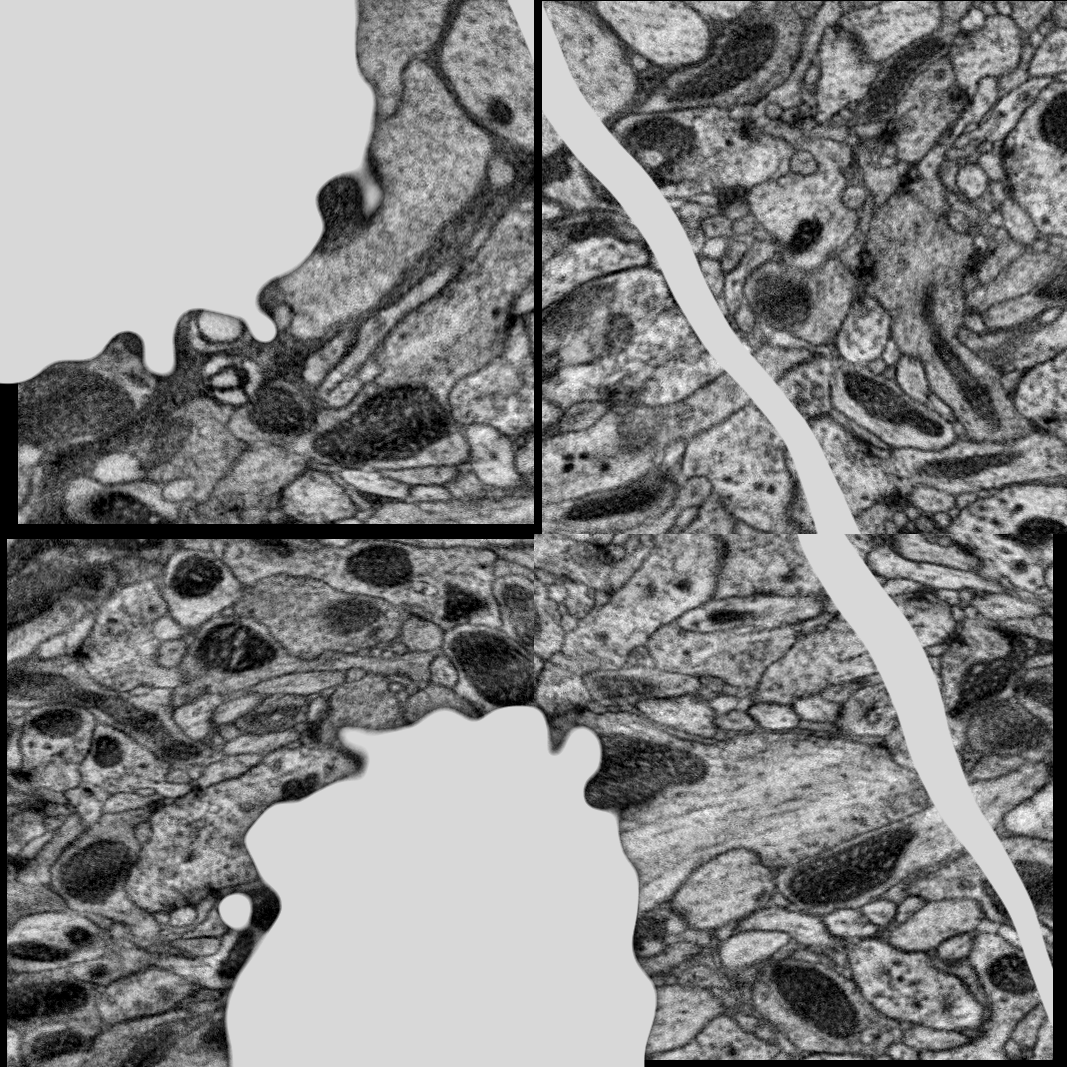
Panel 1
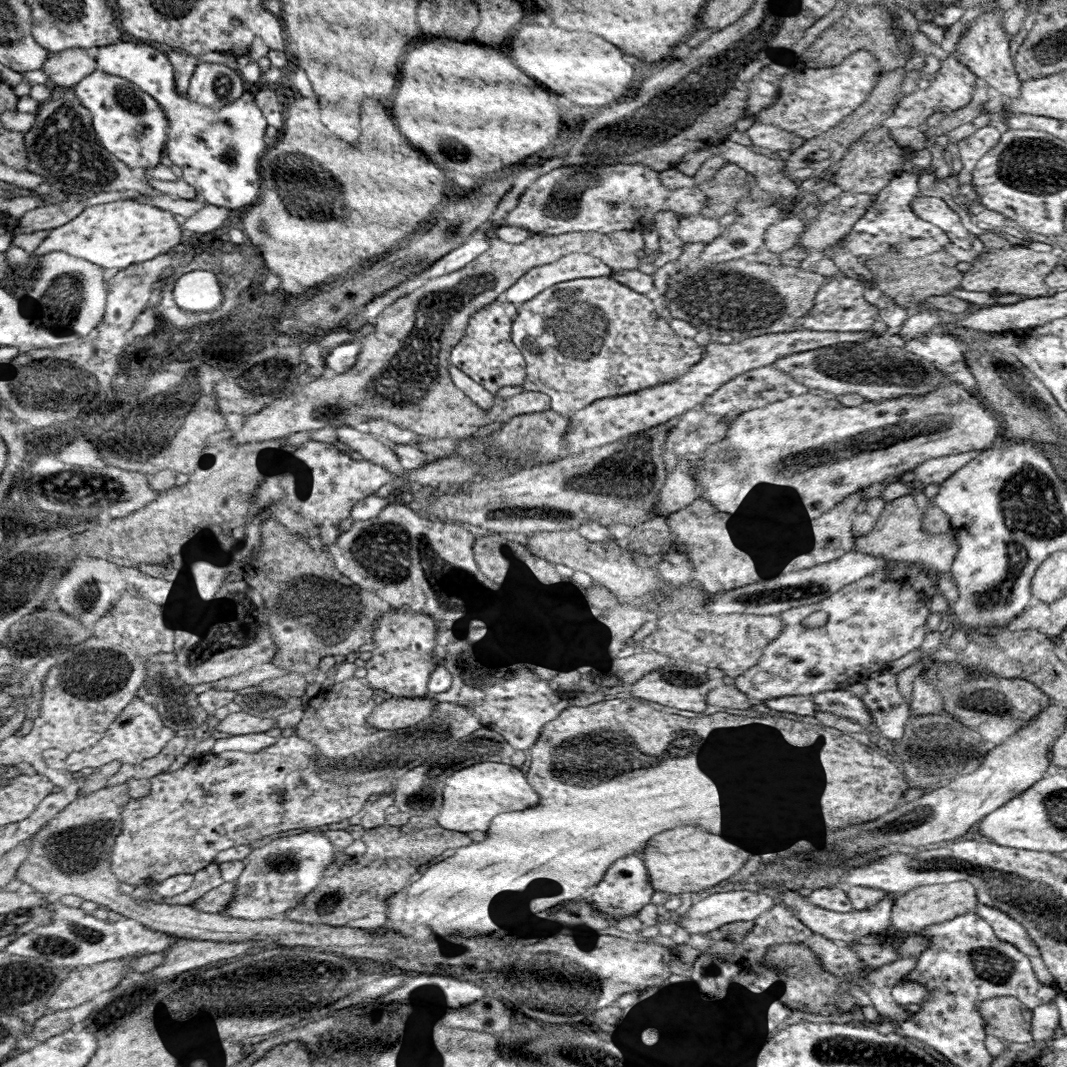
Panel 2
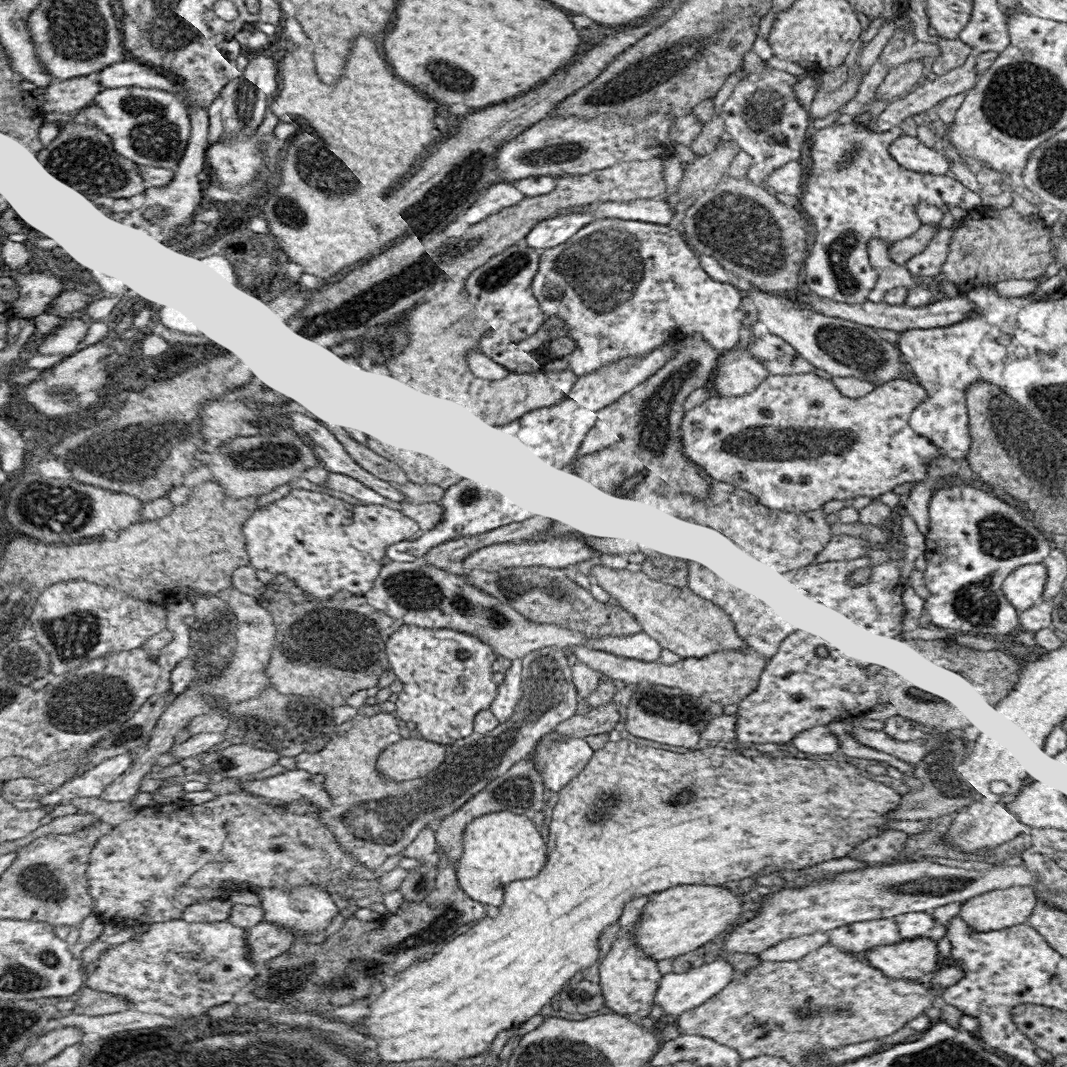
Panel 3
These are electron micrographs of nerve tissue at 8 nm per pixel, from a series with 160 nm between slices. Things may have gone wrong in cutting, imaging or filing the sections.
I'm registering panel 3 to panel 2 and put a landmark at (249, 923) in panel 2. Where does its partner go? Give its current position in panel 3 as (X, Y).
(263, 987)

